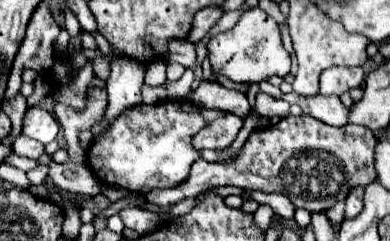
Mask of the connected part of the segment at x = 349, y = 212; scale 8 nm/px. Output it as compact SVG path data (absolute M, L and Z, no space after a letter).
M352 187L346 197L346 217L356 217L364 207L364 187Z

